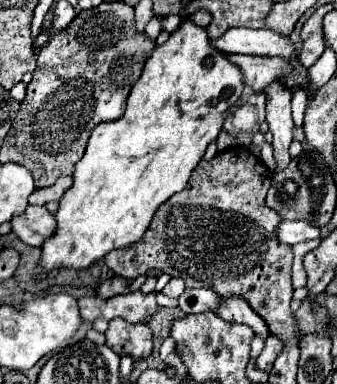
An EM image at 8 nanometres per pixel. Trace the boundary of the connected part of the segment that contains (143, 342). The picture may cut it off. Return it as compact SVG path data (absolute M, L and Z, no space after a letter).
M114 318L106 330L106 344L116 354L126 352L134 360L142 360L152 352L152 330L148 324L130 324L122 318Z

